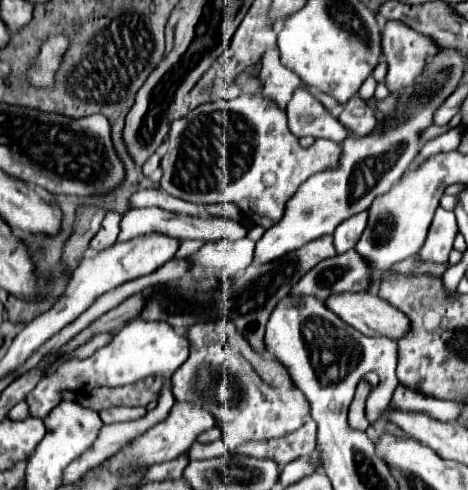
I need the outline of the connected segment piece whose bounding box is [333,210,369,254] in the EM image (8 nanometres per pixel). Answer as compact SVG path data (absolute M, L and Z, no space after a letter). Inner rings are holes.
M365 210L365 212L359 212L359 214L347 218L347 222L341 222L341 226L335 228L333 244L335 244L337 254L343 254L357 244L357 240L361 238L361 234L367 226L367 218L369 218L369 212Z

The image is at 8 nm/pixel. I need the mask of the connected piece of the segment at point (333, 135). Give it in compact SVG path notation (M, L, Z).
M301 88L289 100L287 116L289 116L289 130L297 138L313 136L343 144L343 140L351 134L343 124L337 122L337 118L329 114L329 110L317 98L313 98L307 90Z

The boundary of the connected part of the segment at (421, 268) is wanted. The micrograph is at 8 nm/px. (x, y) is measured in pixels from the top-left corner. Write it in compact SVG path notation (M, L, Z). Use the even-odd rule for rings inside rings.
M411 256L403 262L399 262L397 266L393 266L391 270L399 272L399 274L423 274L423 272L429 272L429 274L435 274L435 276L441 276L445 272L447 264L431 264L431 262L421 262L417 256Z

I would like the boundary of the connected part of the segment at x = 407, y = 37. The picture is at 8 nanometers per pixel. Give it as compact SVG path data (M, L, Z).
M387 22L385 30L381 34L381 50L387 60L387 76L385 76L385 86L389 90L401 90L407 86L413 86L415 80L425 72L427 68L427 58L439 54L439 44L425 34L419 34L417 30L411 30L409 26L403 26L403 22Z

